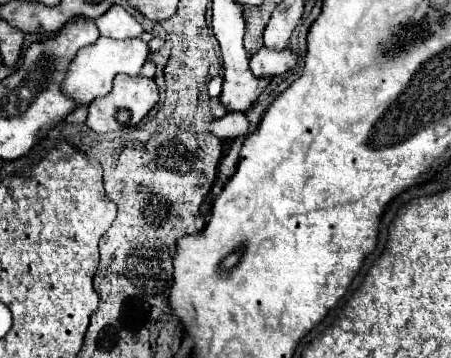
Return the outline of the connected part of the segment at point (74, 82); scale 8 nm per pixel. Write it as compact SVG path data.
M99 36L97 42L81 48L75 58L73 64L67 70L65 82L63 82L63 94L67 98L73 98L77 102L77 106L85 106L91 104L97 98L103 98L111 92L113 86L113 78L121 72L121 74L129 74L129 76L137 76L141 66L147 60L147 42L131 38L131 40L113 40L113 38L105 38Z

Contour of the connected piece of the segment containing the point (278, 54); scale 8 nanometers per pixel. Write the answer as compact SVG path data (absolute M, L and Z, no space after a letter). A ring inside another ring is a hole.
M261 48L259 52L255 52L249 60L249 68L251 72L259 78L265 76L279 76L289 72L297 62L297 56L291 50L269 50L269 48Z

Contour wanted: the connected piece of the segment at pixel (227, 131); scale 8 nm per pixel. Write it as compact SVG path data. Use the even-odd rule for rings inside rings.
M229 112L223 118L217 118L211 122L211 132L221 140L245 136L247 128L249 128L249 122L247 122L245 114L241 114L241 112Z

